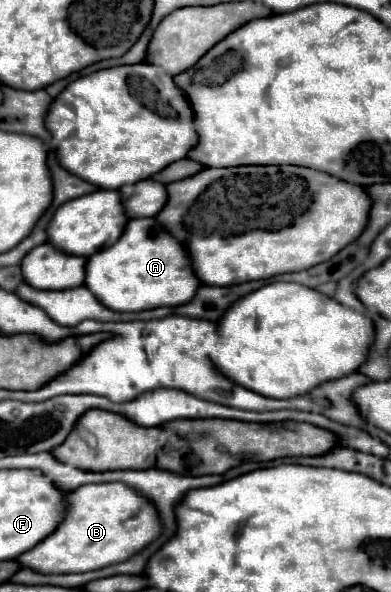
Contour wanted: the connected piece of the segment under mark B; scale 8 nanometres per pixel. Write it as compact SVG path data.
M120 482L84 484L84 488L68 492L64 502L66 512L58 528L16 558L22 568L30 568L40 574L72 574L104 568L130 558L160 532L154 506L136 490Z

